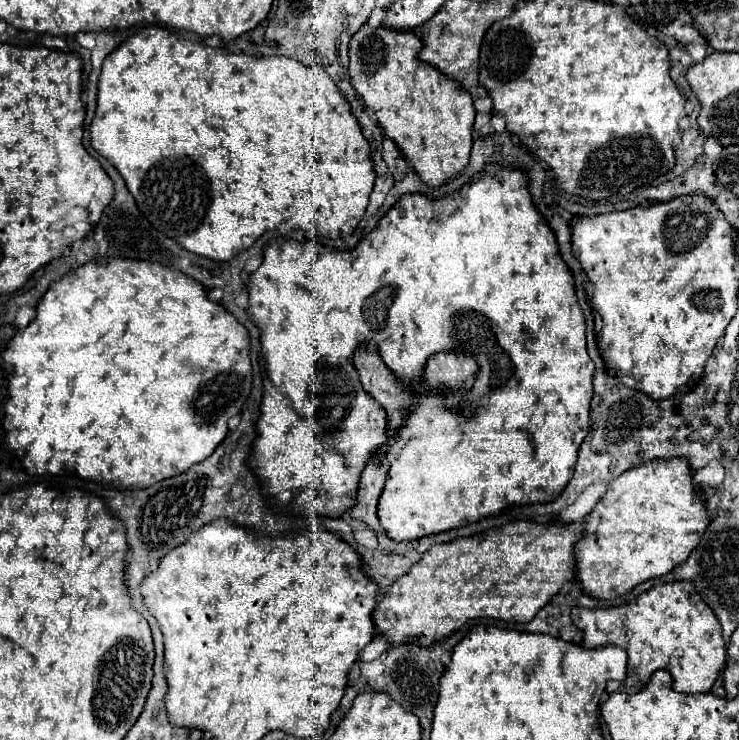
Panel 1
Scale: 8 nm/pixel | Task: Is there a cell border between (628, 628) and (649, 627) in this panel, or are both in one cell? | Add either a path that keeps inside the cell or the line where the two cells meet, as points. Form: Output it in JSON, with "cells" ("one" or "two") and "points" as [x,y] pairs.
{"cells":"one","points":[[638,625]]}

